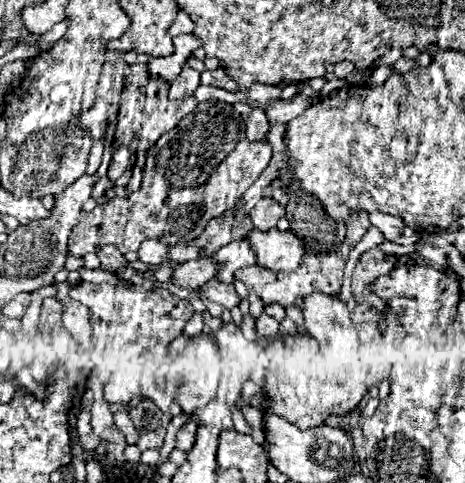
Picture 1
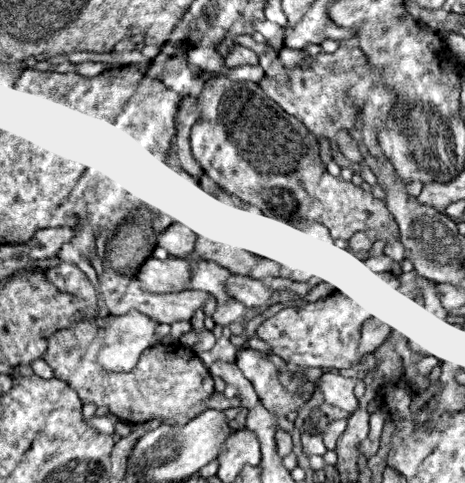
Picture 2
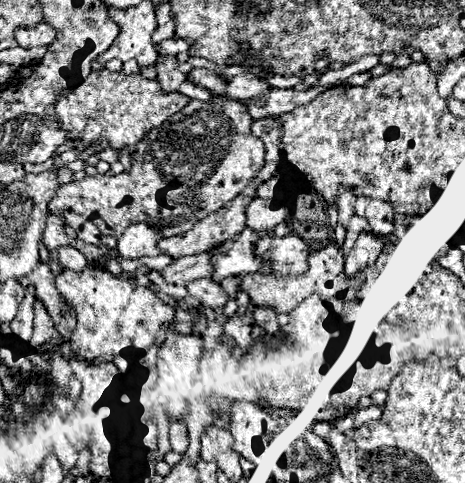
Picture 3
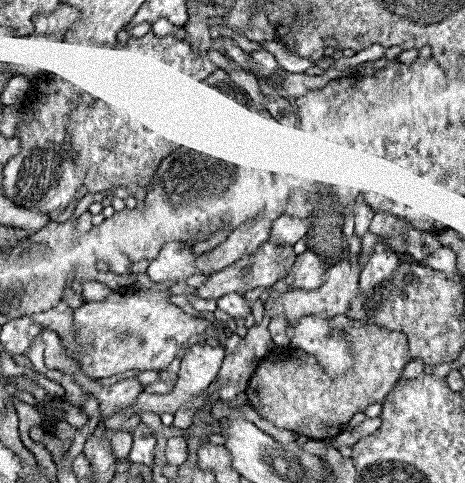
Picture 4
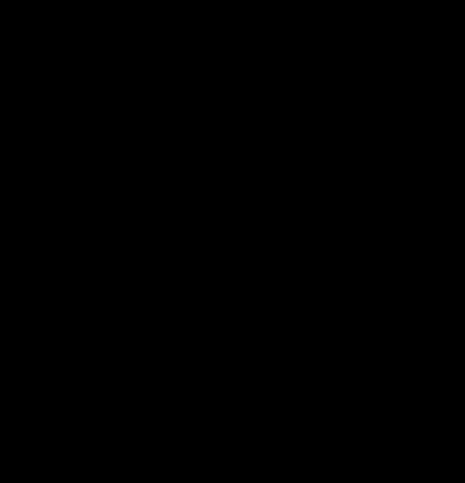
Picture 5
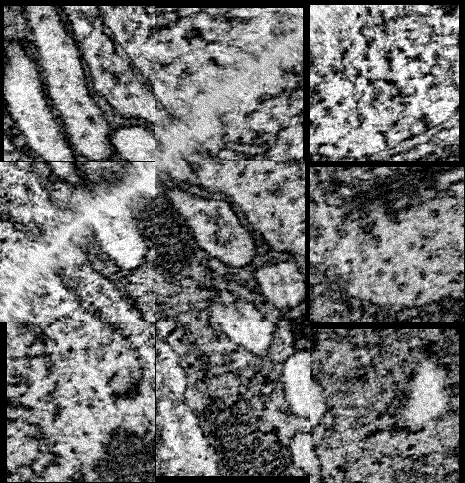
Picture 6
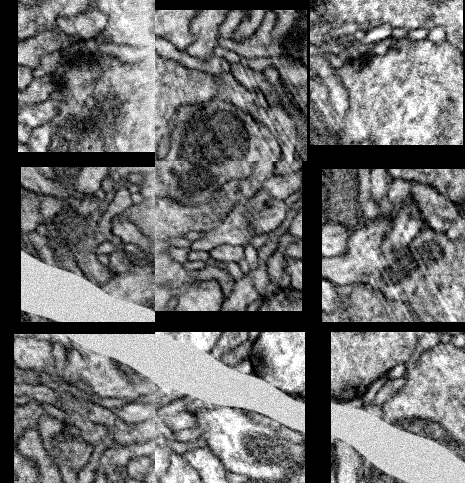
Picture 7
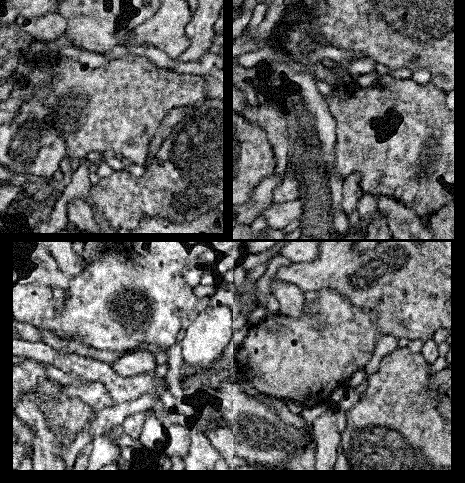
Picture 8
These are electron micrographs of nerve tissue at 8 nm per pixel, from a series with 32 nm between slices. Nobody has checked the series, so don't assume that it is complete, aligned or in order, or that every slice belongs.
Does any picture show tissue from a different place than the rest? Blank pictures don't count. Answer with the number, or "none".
6

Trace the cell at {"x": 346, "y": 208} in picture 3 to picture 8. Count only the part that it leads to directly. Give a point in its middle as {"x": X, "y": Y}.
{"x": 351, "y": 189}

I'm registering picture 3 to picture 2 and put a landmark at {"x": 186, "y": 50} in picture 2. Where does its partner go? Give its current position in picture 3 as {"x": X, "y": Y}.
{"x": 270, "y": 84}

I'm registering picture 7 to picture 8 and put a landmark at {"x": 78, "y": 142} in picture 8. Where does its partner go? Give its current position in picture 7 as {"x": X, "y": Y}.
{"x": 115, "y": 147}

